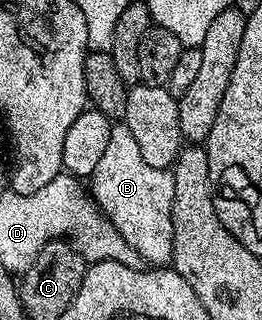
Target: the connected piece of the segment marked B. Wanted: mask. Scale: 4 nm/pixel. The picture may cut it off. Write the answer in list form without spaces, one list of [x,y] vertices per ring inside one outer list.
[[[123,122],[112,125],[111,137],[107,142],[106,151],[103,152],[98,167],[95,168],[95,172],[89,179],[89,192],[106,217],[144,261],[161,266],[172,259],[174,240],[174,178],[172,171],[151,167],[147,160],[143,159],[135,136],[131,135],[130,129]]]

